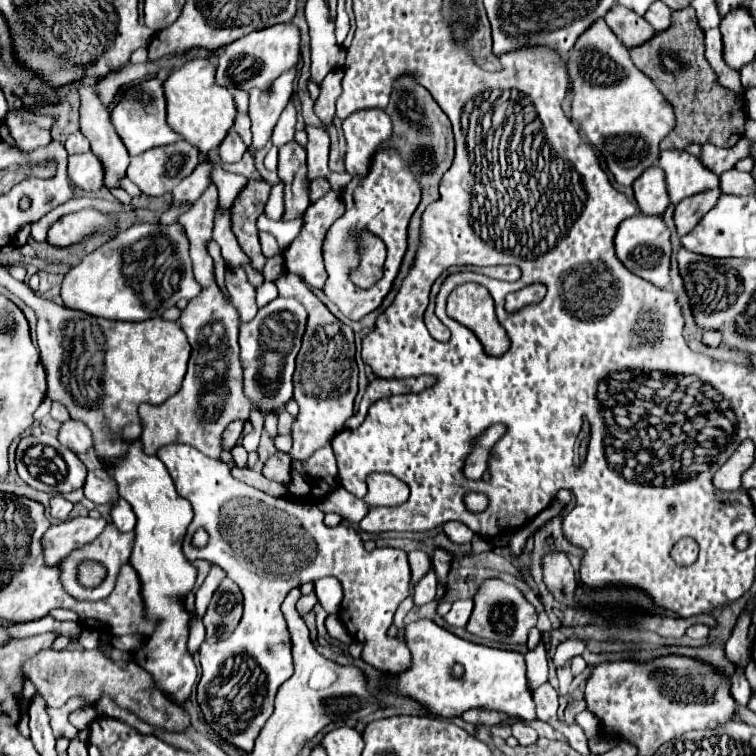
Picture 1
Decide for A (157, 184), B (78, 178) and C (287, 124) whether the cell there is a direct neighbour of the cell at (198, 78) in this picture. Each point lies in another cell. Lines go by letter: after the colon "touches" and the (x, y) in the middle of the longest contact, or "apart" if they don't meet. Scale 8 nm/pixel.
A: touches (193, 146)
B: apart
C: apart

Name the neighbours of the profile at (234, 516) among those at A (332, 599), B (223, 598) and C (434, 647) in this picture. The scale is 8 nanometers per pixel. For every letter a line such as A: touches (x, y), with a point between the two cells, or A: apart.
A: touches (339, 584)
B: touches (241, 615)
C: touches (410, 660)

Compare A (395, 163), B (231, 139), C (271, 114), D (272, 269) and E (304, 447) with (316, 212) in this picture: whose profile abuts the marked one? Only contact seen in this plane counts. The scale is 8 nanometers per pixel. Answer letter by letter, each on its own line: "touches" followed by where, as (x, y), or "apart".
A: touches (324, 238)
B: apart
C: apart
D: touches (284, 262)
E: touches (302, 279)

